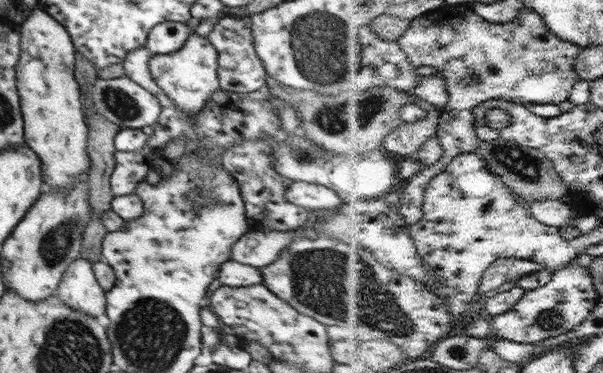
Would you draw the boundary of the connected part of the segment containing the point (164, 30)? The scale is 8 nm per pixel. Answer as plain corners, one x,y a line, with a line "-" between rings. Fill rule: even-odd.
165,21
149,31
145,47
150,55
165,55
183,47
193,31
183,22

